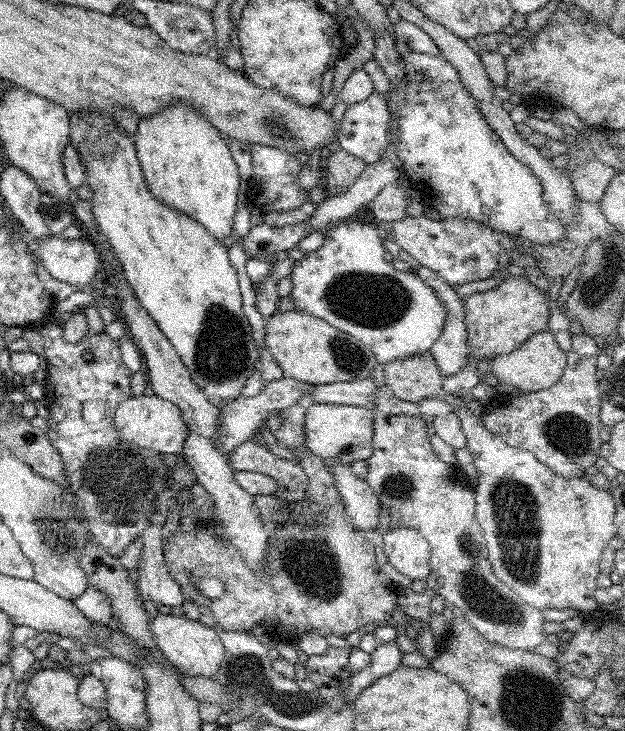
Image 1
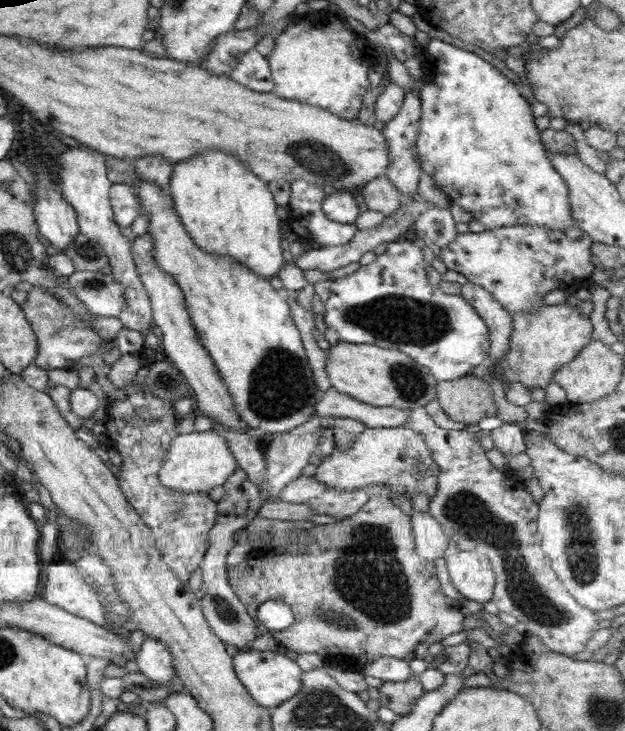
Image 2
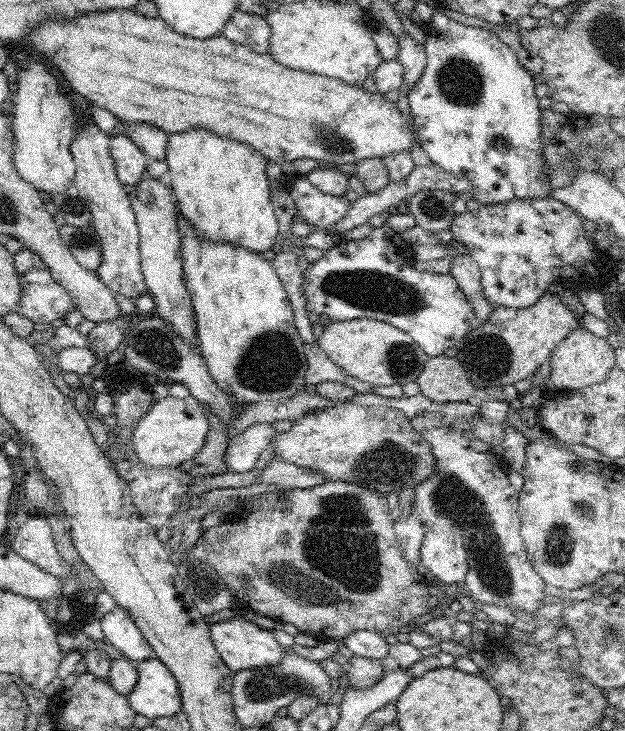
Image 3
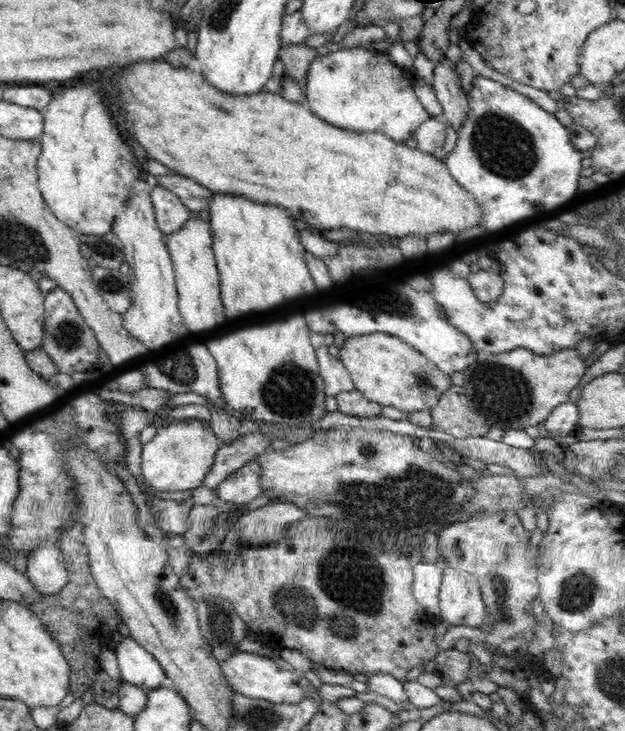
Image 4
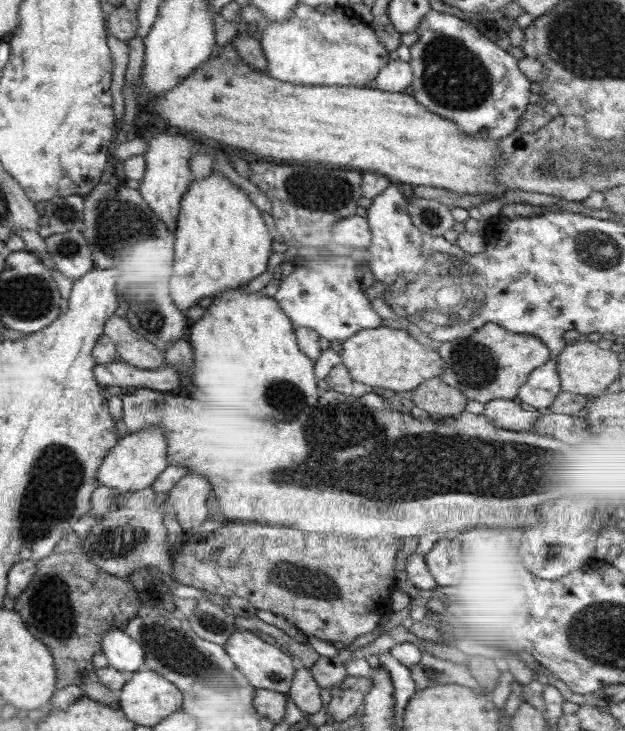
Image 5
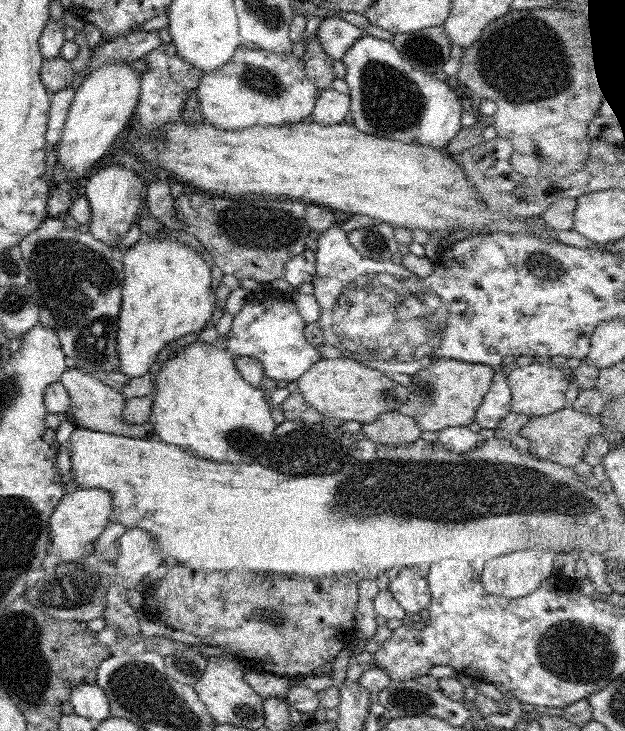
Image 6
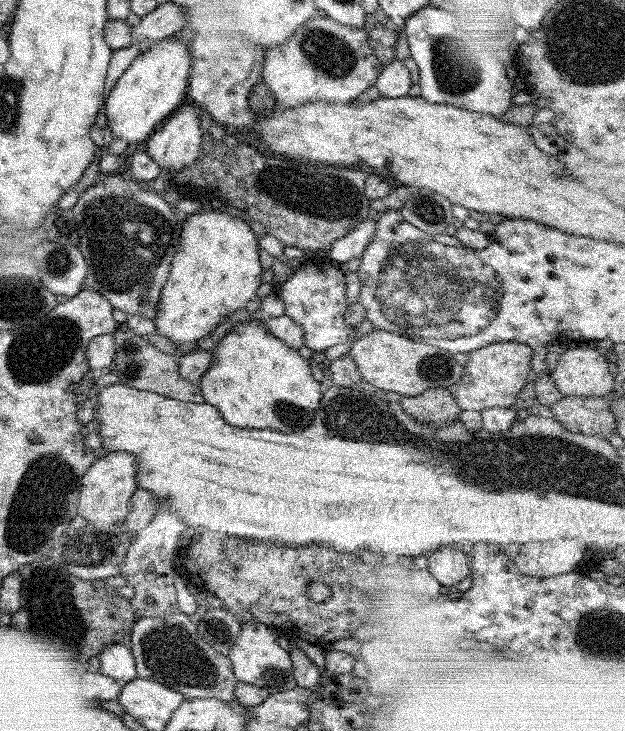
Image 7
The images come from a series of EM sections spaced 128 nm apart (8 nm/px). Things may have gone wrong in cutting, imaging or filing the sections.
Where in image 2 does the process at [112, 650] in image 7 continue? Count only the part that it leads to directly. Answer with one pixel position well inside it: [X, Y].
[155, 663]

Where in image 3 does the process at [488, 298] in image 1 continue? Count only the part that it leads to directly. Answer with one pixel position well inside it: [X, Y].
[515, 341]

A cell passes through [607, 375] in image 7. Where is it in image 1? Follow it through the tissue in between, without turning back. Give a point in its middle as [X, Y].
[538, 363]

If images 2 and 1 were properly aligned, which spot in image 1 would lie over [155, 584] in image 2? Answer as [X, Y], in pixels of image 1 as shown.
[89, 548]

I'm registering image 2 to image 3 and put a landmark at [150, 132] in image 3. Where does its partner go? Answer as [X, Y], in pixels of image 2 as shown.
[152, 173]

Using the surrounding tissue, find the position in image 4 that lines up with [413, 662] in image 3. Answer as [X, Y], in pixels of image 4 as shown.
[426, 701]

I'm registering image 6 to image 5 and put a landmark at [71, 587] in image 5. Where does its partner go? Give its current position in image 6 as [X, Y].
[37, 635]

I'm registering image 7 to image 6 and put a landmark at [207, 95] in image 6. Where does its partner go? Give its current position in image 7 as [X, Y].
[271, 58]

